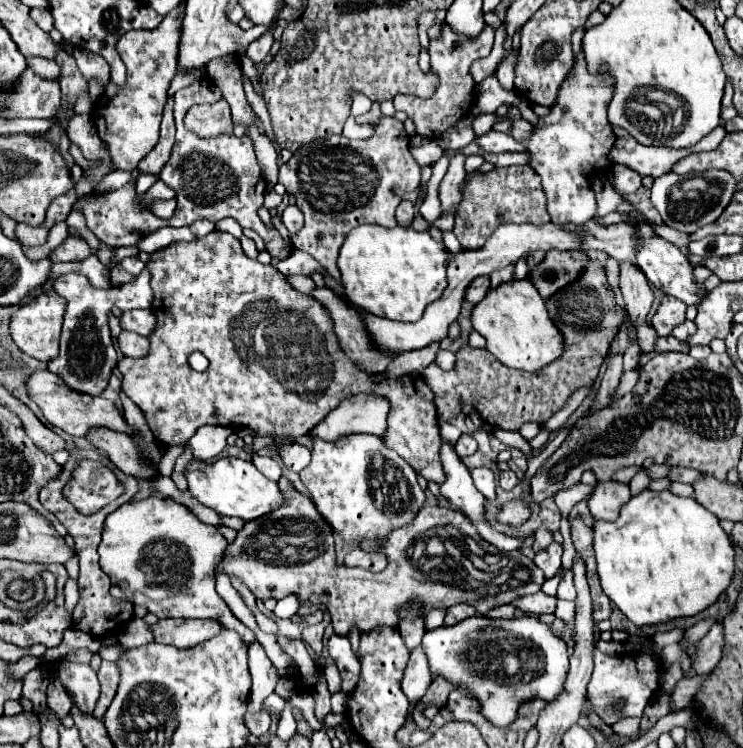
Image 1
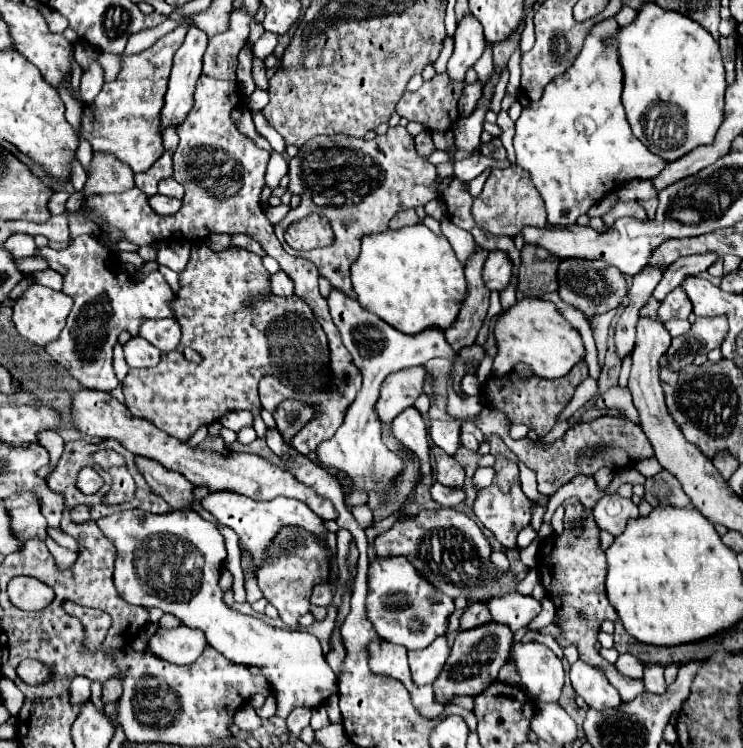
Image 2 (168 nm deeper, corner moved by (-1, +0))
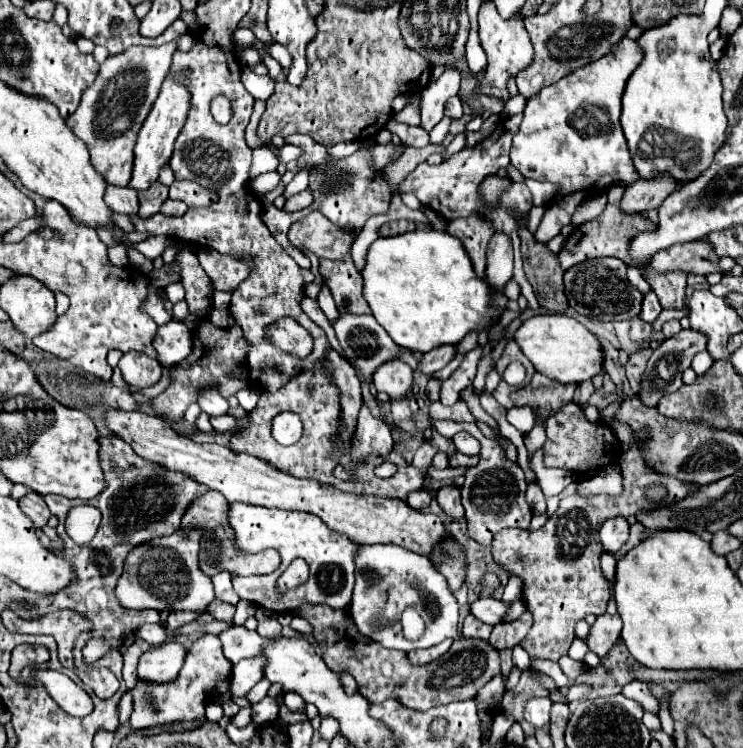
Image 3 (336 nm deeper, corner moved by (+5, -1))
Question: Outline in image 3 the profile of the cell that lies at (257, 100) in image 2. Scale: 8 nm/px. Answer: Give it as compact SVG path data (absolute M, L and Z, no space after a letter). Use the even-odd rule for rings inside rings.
M261 145L261 147L255 147L253 149L253 165L251 165L251 179L261 175L261 173L267 173L267 171L275 171L279 165L277 157L273 155L273 151L267 147L267 145Z

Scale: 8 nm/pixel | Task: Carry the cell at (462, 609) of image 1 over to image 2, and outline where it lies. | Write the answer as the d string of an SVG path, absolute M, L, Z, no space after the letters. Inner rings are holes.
M477 602L477 604L471 604L467 608L467 612L461 616L461 630L471 630L475 626L483 626L487 622L491 622L491 614L487 610L487 606L483 602Z

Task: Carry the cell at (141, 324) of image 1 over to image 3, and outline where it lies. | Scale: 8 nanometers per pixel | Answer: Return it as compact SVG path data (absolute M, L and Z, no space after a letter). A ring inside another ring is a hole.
M169 321L157 327L153 337L153 349L157 353L157 361L165 365L179 363L189 355L191 347L191 329L183 321Z

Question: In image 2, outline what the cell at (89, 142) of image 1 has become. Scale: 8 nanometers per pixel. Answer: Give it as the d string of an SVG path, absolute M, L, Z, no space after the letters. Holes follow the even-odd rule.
M93 154L91 176L85 186L87 194L121 194L133 186L133 172L123 162L111 154Z

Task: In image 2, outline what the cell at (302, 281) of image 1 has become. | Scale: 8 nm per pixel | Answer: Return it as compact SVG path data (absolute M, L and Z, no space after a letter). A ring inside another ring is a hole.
M281 270L273 276L269 276L269 292L275 296L291 296L293 294L291 278L285 276Z

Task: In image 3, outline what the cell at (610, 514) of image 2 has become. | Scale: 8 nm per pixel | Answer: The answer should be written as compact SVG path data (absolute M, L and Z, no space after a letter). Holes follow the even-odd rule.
M613 517L607 519L599 529L599 539L603 543L603 549L609 553L617 553L629 539L629 523L625 517Z

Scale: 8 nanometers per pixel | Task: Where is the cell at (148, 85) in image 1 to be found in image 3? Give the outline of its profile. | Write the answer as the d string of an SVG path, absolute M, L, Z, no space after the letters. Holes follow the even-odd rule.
M177 41L159 47L129 47L121 55L109 55L99 69L91 87L83 91L77 111L65 119L71 131L87 145L93 169L111 185L127 185L133 175L133 147L137 131L149 115L153 99L157 99L163 79L171 69L171 57Z

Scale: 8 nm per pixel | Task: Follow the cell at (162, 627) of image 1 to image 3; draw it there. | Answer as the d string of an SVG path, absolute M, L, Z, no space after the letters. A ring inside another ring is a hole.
M177 639L161 645L151 645L151 649L145 651L139 659L137 677L157 683L175 679L185 663L185 657L187 657L187 649Z

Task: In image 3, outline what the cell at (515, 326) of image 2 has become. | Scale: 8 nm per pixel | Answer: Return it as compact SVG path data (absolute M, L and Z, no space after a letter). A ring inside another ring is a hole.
M545 313L533 315L521 323L515 331L515 343L521 347L523 355L533 363L535 371L559 383L581 383L595 377L601 371L603 353L597 337L585 329L577 319L565 313Z

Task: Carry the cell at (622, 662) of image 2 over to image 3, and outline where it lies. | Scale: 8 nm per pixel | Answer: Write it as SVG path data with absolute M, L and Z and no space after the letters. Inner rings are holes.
M631 681L623 687L621 691L625 697L637 701L643 705L645 711L653 711L657 713L659 711L659 701L651 695L651 689L649 689L649 683L643 683L643 681Z

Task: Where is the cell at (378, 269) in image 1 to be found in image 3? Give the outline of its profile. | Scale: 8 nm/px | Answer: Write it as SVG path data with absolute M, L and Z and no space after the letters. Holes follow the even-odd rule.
M425 229L371 243L363 267L363 297L397 345L421 353L443 343L459 343L469 331L487 327L491 319L501 317L507 303L505 295L493 295L485 279L477 279L459 239L447 231Z

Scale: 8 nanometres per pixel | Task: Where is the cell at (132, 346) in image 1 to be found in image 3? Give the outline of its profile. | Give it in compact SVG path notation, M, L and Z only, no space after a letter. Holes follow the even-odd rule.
M141 351L123 353L123 357L119 361L119 369L123 373L123 379L131 385L133 391L155 385L161 379L161 371L163 371L163 367L157 363L157 359L145 355Z

